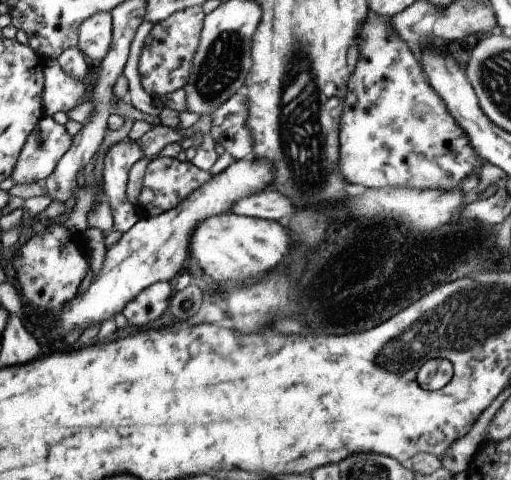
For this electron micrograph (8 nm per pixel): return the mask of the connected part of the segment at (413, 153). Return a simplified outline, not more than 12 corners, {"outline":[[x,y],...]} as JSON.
{"outline":[[388,22],[347,84],[348,187],[450,189],[476,156]]}

